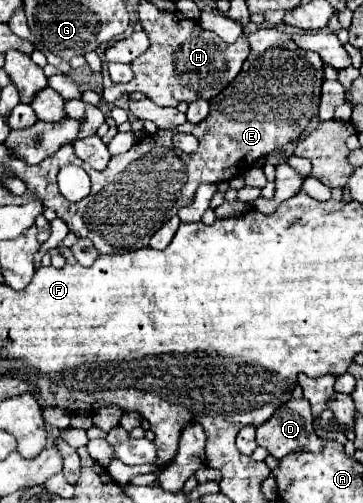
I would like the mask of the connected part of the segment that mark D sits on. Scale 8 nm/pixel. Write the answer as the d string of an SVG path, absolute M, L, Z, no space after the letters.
M288 400L270 420L256 428L256 442L274 458L282 458L294 450L320 452L322 440L316 436L312 422L314 416L308 400Z

